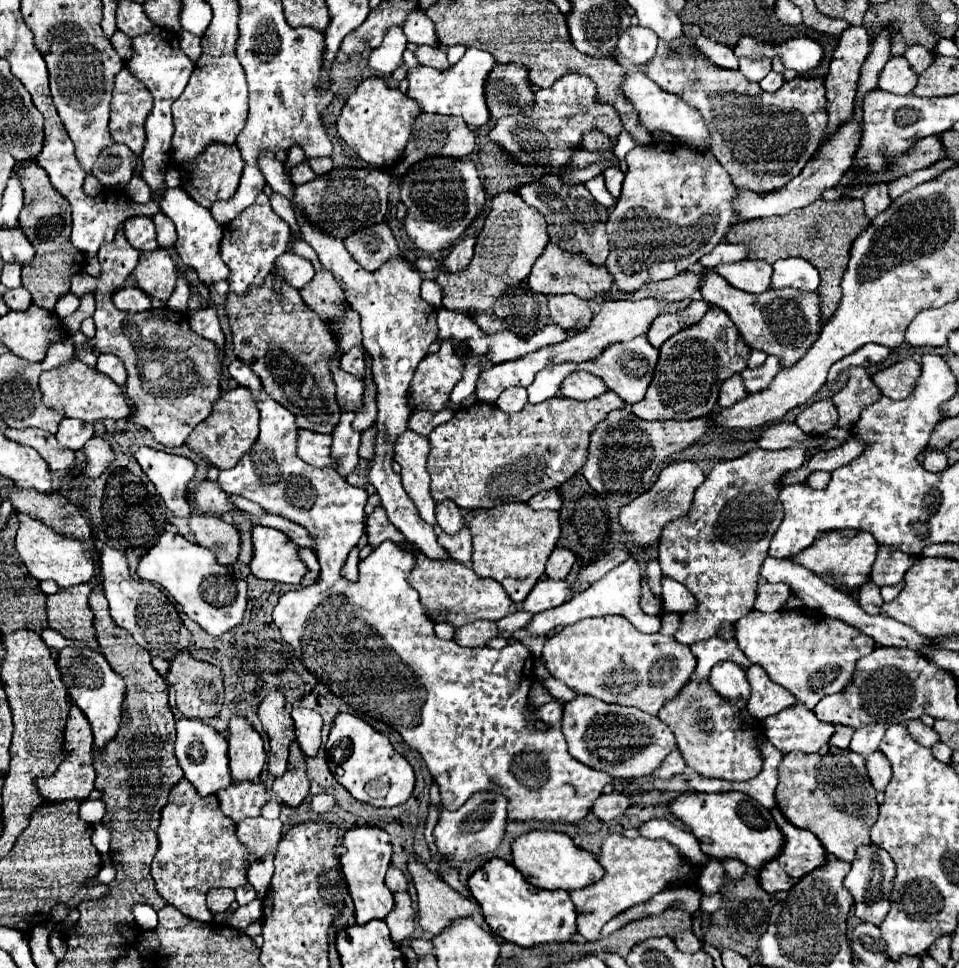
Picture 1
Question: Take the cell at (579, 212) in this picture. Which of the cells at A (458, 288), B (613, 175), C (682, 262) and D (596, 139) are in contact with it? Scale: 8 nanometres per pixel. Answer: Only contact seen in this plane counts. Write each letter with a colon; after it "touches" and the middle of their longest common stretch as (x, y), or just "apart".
A: touches (535, 210)
B: touches (609, 166)
C: touches (607, 239)
D: touches (595, 151)

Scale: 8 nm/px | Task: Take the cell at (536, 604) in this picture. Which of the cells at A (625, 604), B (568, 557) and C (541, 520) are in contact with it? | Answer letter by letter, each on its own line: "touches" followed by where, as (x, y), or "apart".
A: touches (560, 604)
B: touches (554, 578)
C: touches (531, 589)

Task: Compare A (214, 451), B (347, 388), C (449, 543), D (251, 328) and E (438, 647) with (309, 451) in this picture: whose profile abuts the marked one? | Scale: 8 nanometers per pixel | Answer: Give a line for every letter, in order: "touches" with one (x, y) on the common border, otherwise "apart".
A: apart
B: apart
C: apart
D: touches (314, 431)
E: touches (303, 459)

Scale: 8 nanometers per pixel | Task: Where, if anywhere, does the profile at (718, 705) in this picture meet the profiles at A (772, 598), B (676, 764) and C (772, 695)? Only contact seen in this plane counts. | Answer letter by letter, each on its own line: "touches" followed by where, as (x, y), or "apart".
A: apart
B: touches (683, 758)
C: touches (750, 714)

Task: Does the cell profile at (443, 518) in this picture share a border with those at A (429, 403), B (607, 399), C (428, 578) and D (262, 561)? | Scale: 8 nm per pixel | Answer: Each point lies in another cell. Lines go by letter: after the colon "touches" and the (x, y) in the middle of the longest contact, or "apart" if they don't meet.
A: apart
B: touches (451, 502)
C: apart
D: apart

